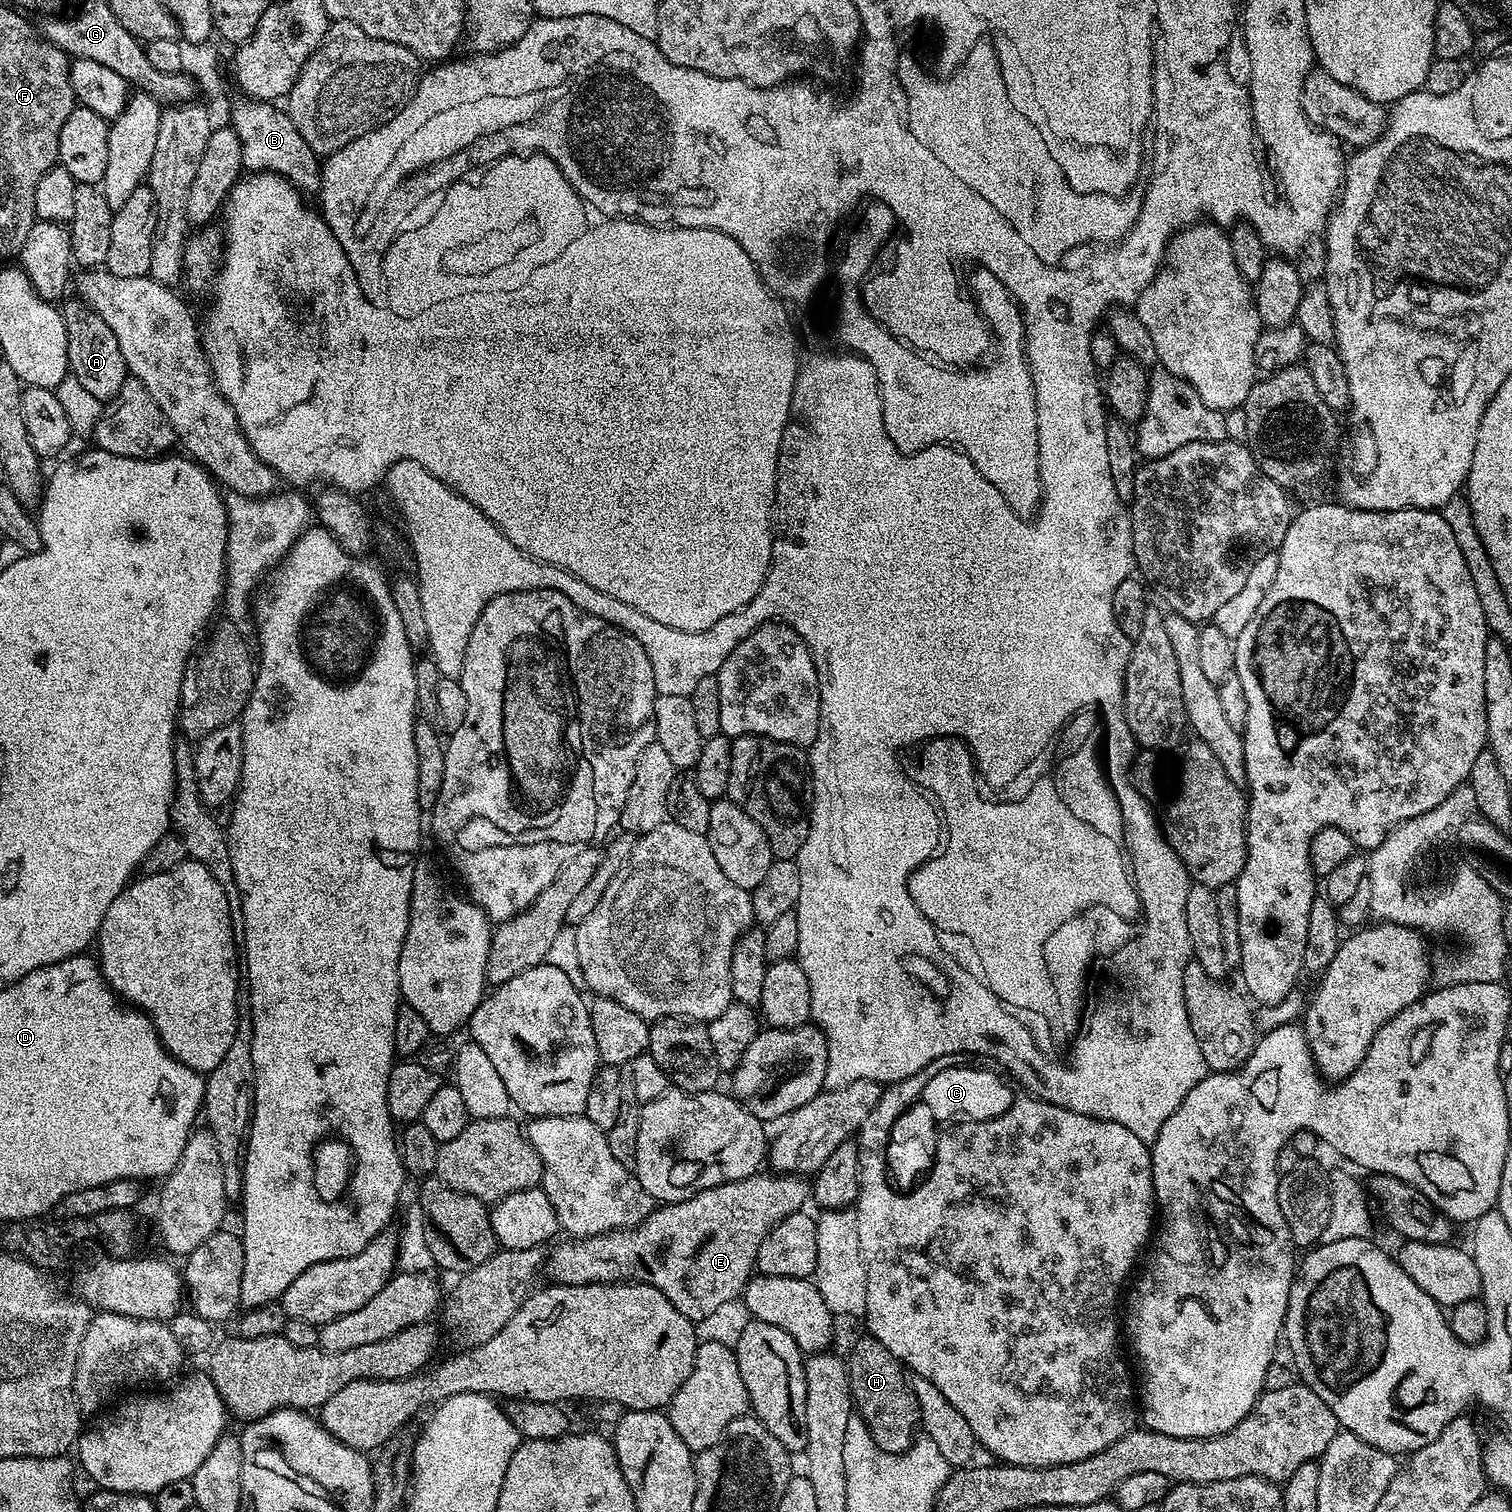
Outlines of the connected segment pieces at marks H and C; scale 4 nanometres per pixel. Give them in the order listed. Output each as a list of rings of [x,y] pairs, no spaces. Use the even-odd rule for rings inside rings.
[[[861,1334],[846,1355],[846,1367],[855,1411],[868,1427],[870,1438],[883,1452],[906,1451],[918,1435],[920,1411],[904,1365],[878,1338]]]
[[[968,1054],[968,1062],[958,1062],[952,1066],[944,1066],[944,1070],[938,1070],[938,1078],[926,1090],[926,1098],[936,1116],[972,1114],[978,1118],[986,1118],[992,1114],[1006,1112],[1010,1104],[1016,1100],[1016,1092],[1020,1087],[1015,1079],[1009,1078],[987,1059]]]

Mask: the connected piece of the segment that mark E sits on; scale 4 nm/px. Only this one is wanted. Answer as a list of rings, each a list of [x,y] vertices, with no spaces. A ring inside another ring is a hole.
[[[761,1170],[755,1176],[747,1176],[741,1180],[726,1182],[722,1186],[702,1190],[697,1196],[692,1196],[688,1200],[683,1200],[677,1204],[661,1203],[659,1206],[653,1207],[651,1214],[635,1230],[621,1230],[619,1232],[598,1234],[597,1236],[565,1239],[565,1244],[557,1243],[555,1245],[557,1248],[553,1252],[549,1251],[547,1253],[546,1272],[552,1275],[551,1279],[555,1283],[569,1284],[570,1286],[578,1286],[579,1284],[619,1284],[621,1282],[649,1284],[658,1290],[662,1290],[662,1294],[666,1294],[666,1298],[670,1298],[670,1302],[674,1307],[682,1314],[686,1314],[688,1320],[701,1322],[700,1320],[706,1319],[707,1316],[722,1311],[731,1300],[739,1301],[741,1299],[745,1286],[748,1285],[748,1281],[754,1275],[756,1259],[758,1258],[758,1246],[762,1246],[762,1238],[766,1238],[766,1234],[770,1234],[770,1230],[779,1220],[785,1220],[790,1214],[801,1211],[805,1207],[804,1203],[809,1203],[809,1200],[810,1184],[807,1179],[791,1174],[773,1174],[771,1171]]]

